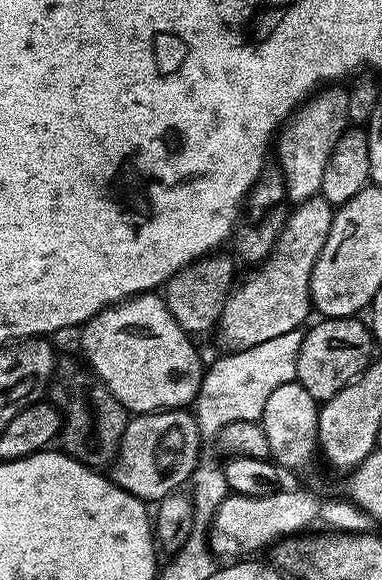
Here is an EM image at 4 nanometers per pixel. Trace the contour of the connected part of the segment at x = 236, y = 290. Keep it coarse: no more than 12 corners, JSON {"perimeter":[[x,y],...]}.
{"perimeter":[[319,194],[235,283],[216,328],[227,349],[299,330],[334,213]]}

